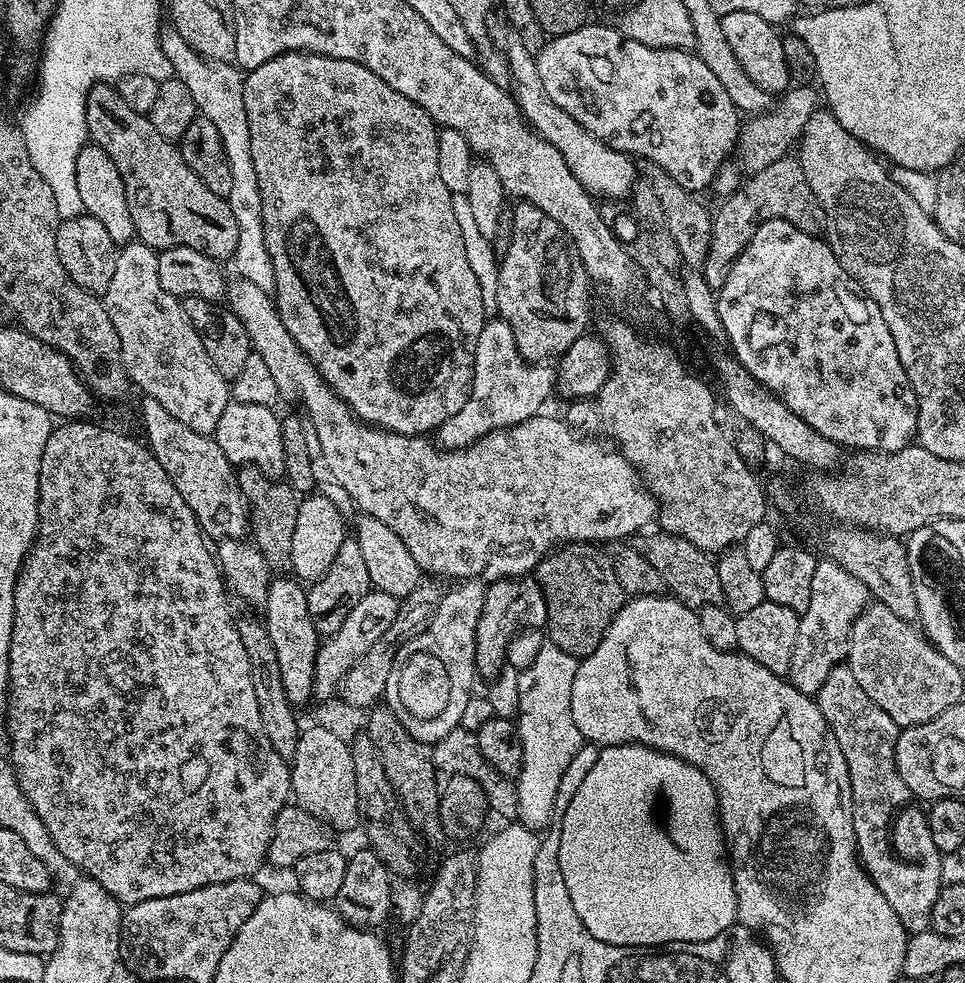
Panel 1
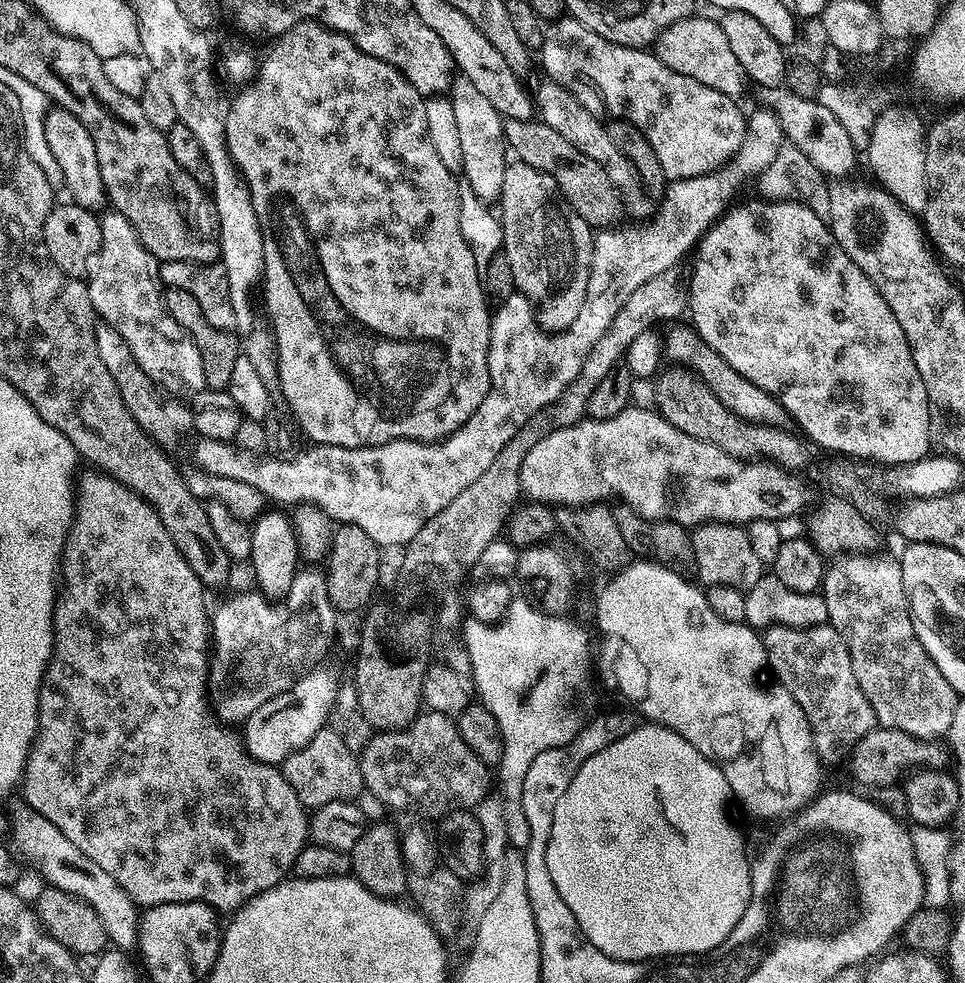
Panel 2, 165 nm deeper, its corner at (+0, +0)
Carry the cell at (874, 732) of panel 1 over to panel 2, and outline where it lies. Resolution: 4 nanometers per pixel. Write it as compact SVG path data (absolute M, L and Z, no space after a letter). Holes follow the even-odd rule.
M831 624L813 628L786 628L777 625L763 633L768 667L775 679L802 706L814 738L816 753L825 765L845 763L852 747L873 728L876 715L854 678L850 650Z

